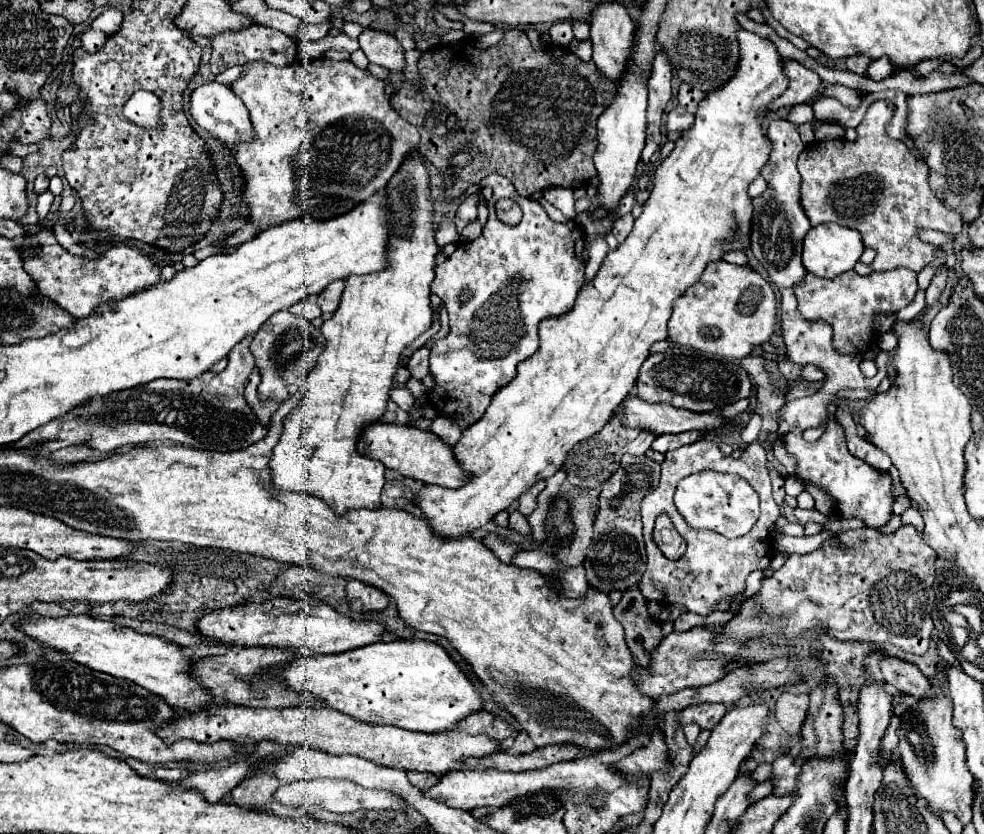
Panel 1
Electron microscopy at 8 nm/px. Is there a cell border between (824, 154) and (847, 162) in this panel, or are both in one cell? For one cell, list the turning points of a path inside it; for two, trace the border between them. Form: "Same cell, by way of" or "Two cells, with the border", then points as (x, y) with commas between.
Same cell, by way of (826, 154)

